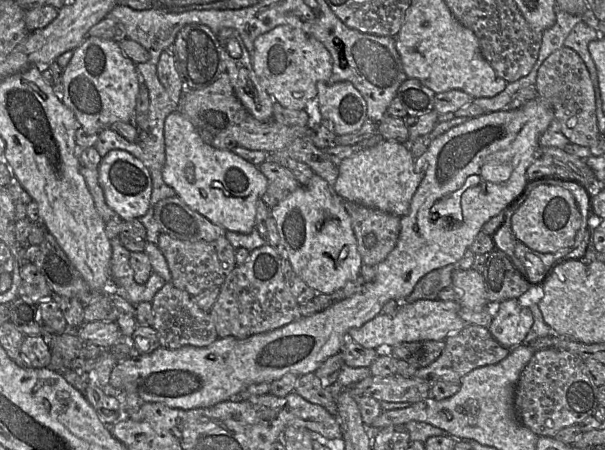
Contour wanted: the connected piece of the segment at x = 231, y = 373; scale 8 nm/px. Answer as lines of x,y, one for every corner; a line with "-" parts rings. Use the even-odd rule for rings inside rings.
536,97
514,110
486,112
472,117
433,139
424,152
427,167
412,197
410,211
400,217
397,243
385,260
377,265
374,280
365,283
360,292
311,316
245,339
218,338
206,347
159,347
148,355
129,357
113,368
110,385
127,393
135,393
143,402
160,402
172,408
190,410
230,400
251,384
272,383
287,373
298,377
314,373
326,359
342,350
351,328
360,327
380,314
389,300
405,300
416,283
429,272
459,262
482,226
509,208
510,201
528,182
526,170
538,157
539,138
553,119
551,107
542,98

